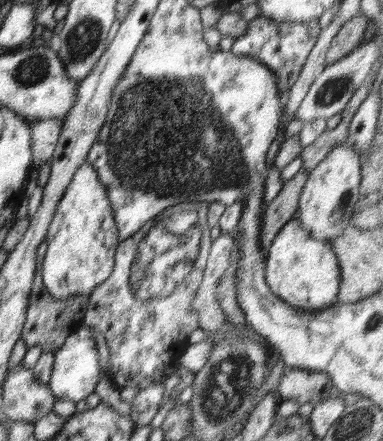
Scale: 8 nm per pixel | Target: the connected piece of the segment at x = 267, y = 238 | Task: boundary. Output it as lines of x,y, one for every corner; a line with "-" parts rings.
308,171
298,172
284,184
276,198
273,198
264,210
258,242
260,242
260,248
262,248
265,257
280,229
295,216
299,207
300,195
308,176

